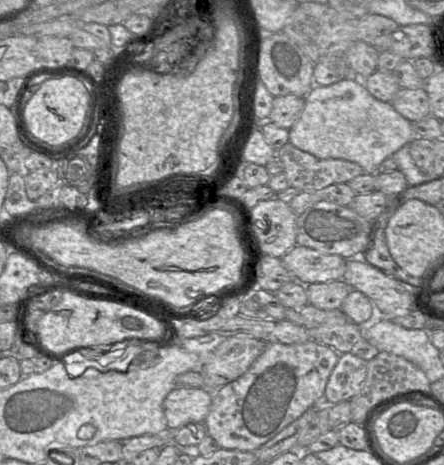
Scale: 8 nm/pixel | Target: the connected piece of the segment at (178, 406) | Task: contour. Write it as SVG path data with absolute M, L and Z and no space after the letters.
M175 387L163 403L168 429L176 431L190 422L204 422L212 396L212 391L206 388Z

